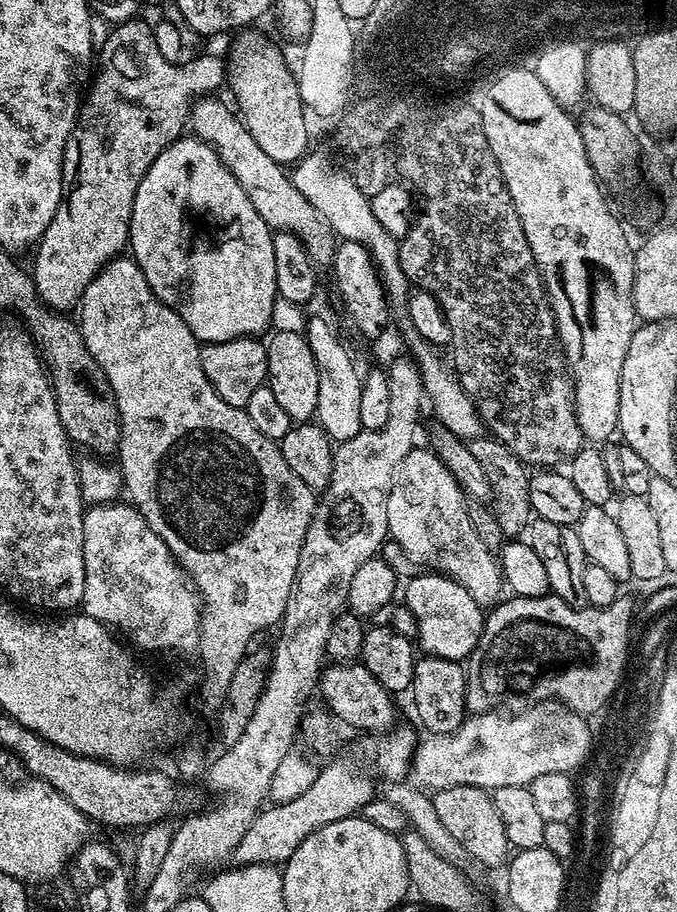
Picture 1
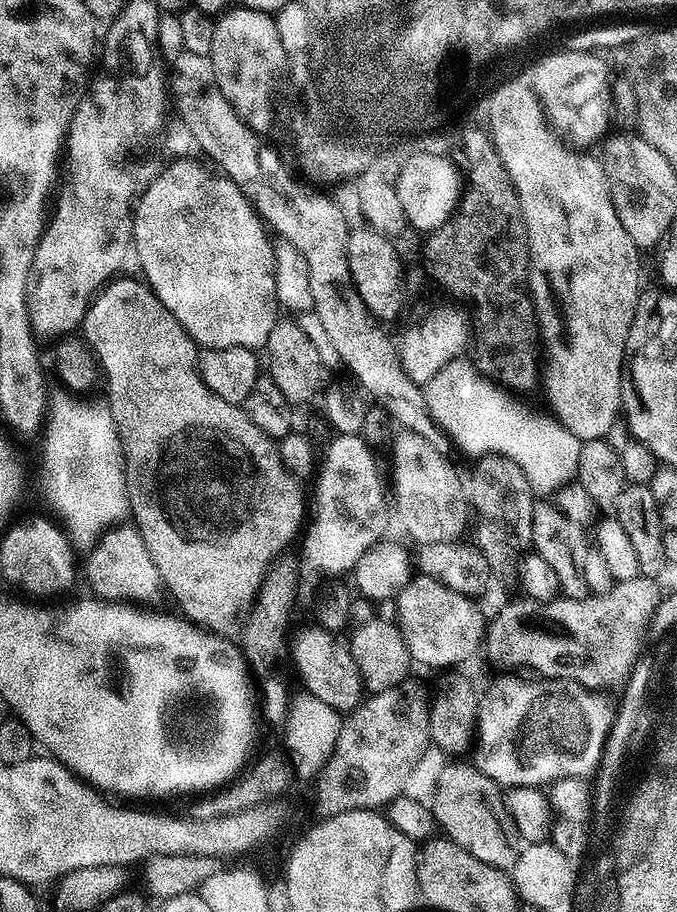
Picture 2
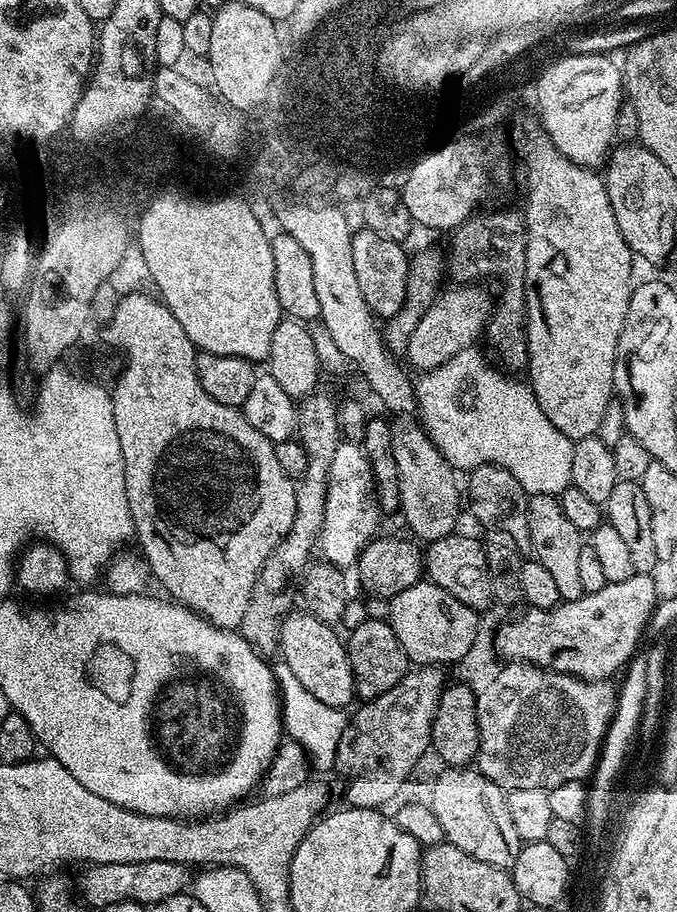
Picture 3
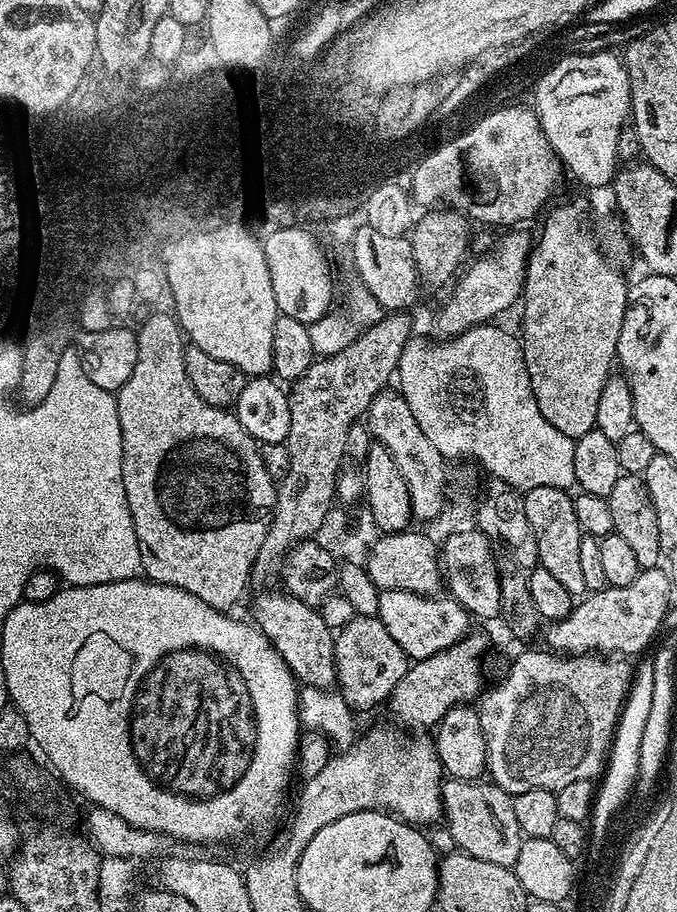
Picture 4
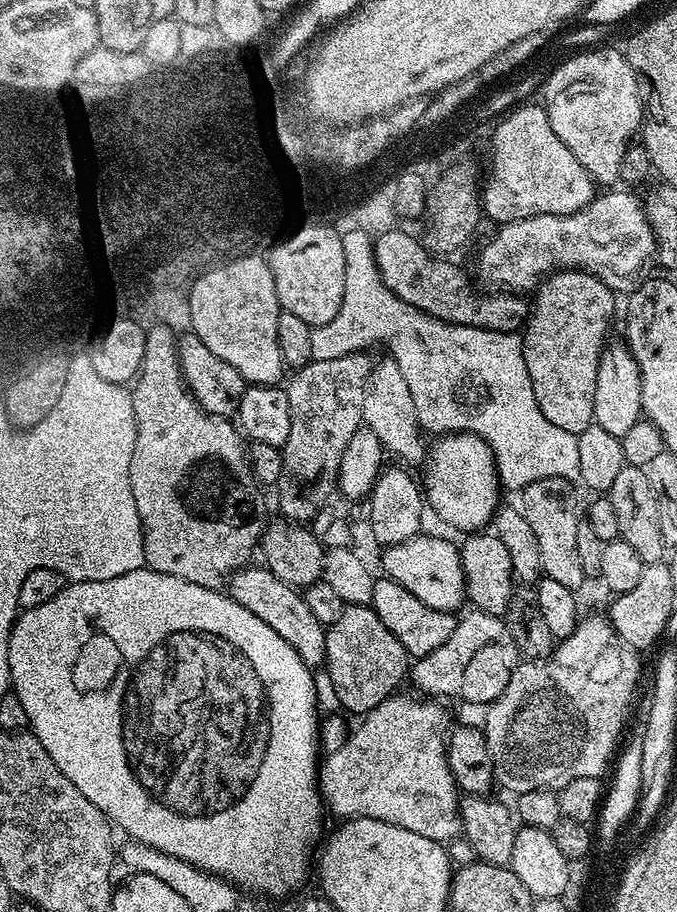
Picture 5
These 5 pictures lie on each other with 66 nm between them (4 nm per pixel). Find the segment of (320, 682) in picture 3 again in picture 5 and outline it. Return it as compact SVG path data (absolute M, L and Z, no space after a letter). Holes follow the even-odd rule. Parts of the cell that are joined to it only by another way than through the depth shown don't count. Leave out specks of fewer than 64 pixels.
M245 566L232 573L226 584L232 599L246 606L250 614L258 614L258 618L262 618L262 622L266 622L270 630L275 630L281 638L286 638L286 642L294 648L306 667L319 669L324 664L326 654L325 625L320 624L318 618L314 618L314 614L310 614L310 606L306 606L303 595L297 589L274 578L267 566L252 567Z

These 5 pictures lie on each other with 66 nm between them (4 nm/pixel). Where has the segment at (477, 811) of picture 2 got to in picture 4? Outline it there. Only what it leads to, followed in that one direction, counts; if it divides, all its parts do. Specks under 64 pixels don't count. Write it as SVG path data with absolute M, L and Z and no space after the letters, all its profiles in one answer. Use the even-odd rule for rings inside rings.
M445 779L441 783L444 822L457 847L474 858L494 865L515 867L524 841L518 818L515 817L512 796L486 780Z

